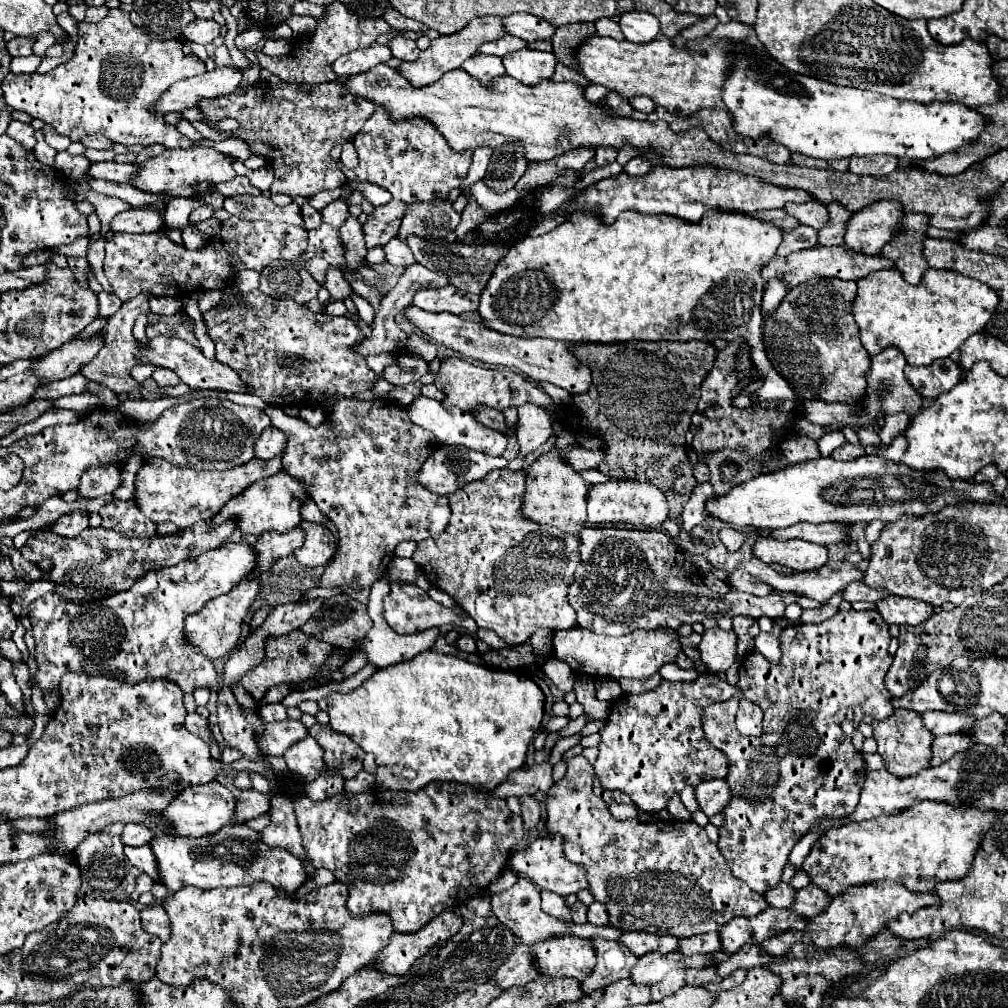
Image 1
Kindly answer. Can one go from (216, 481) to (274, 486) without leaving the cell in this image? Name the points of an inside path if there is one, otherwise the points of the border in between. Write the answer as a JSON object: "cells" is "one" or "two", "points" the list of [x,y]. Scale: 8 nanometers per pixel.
{"cells":"two","points":[[211,519],[232,498],[241,494],[248,486],[251,486],[259,479],[277,474],[283,469]]}

